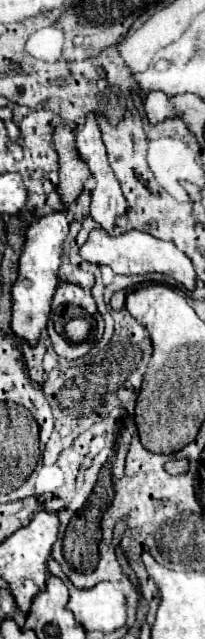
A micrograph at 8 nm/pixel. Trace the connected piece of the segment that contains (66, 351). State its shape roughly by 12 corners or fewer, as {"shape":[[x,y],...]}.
{"shape":[[48,330],[56,354],[66,360],[80,358],[92,344],[72,344]]}

